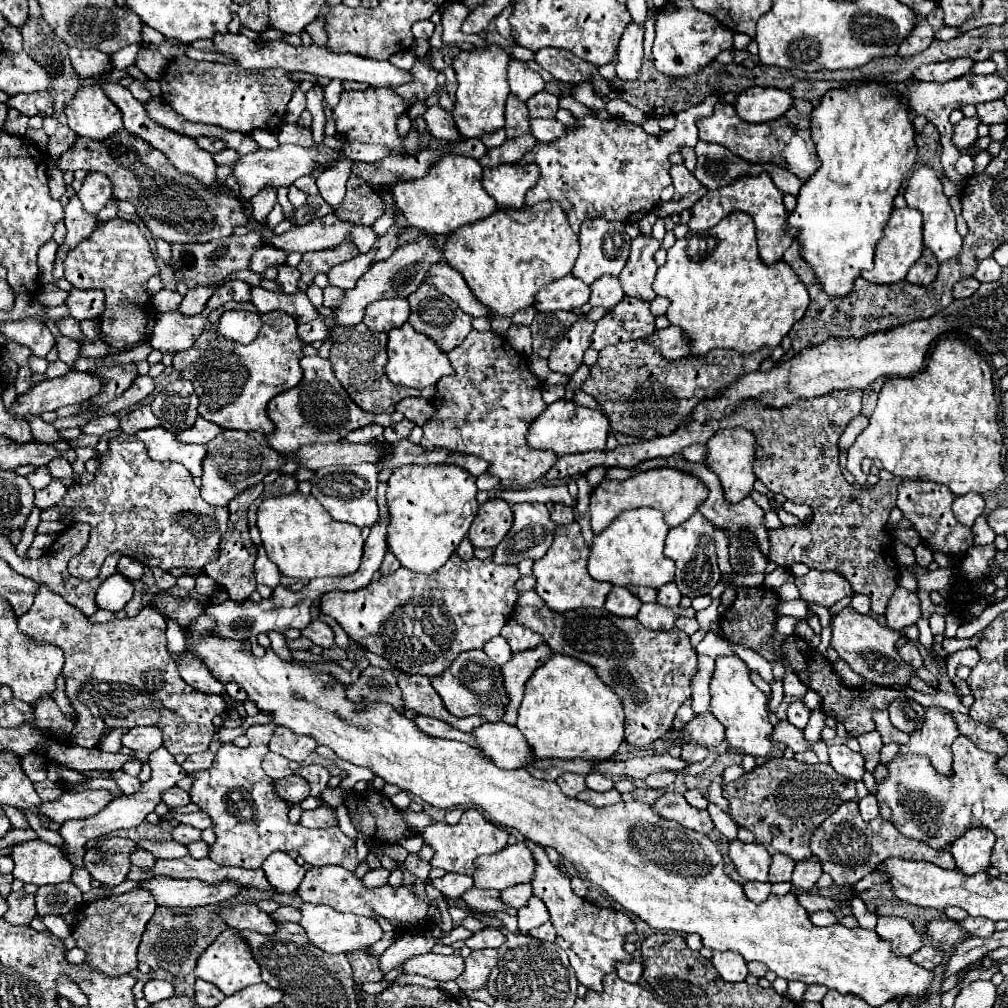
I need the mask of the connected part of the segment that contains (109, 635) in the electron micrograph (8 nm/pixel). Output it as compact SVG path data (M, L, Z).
M41 586L41 588L39 588L39 594L37 594L37 598L35 598L35 602L33 602L33 606L29 608L29 612L25 612L23 616L19 616L17 626L19 626L19 630L21 630L25 636L33 638L37 644L53 644L53 646L57 646L57 648L61 648L61 650L65 652L65 660L67 660L65 670L63 670L65 694L67 694L71 706L75 708L75 712L77 712L77 720L75 720L75 728L73 728L73 740L75 740L79 746L83 746L83 748L95 748L97 742L99 742L99 738L103 736L103 732L105 732L107 728L109 728L109 730L115 730L115 728L133 728L133 726L157 726L159 730L163 730L163 746L165 746L173 756L179 756L179 754L189 756L189 754L195 754L195 752L205 752L205 750L209 748L209 744L211 744L211 740L213 740L213 734L215 734L215 724L213 724L213 720L217 718L217 714L223 714L223 712L227 710L227 702L223 700L221 694L205 694L205 692L199 692L199 690L191 688L191 686L179 676L173 658L167 654L167 640L165 640L165 628L167 628L167 624L165 624L165 618L159 614L159 610L147 606L147 608L143 608L143 610L141 610L137 616L133 616L133 618L113 620L113 622L107 622L107 624L99 624L99 622L91 622L91 620L89 620L83 612L79 612L73 604L65 602L61 596L51 594L49 588L43 588L43 586Z

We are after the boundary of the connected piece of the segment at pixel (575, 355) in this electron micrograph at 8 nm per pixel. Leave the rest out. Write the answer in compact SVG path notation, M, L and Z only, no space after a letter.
M579 320L579 324L573 324L565 334L565 338L551 352L549 368L553 372L571 376L583 364L583 352L589 348L589 338L593 330L595 324L589 320Z

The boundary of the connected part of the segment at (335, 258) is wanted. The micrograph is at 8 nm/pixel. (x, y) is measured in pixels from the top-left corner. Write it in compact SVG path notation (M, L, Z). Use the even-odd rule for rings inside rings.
M341 244L337 248L321 250L321 252L305 252L303 260L299 262L299 272L301 272L301 282L307 286L313 282L313 276L319 272L329 272L333 266L351 260L357 256L357 248L353 244Z

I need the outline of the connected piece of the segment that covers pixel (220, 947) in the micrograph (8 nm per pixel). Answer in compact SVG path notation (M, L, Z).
M225 928L217 936L217 940L199 956L197 966L195 966L195 976L201 978L201 980L205 980L205 982L215 984L225 996L235 994L235 992L243 990L245 986L261 982L259 964L253 958L251 946L245 942L245 938L239 934L237 928Z

